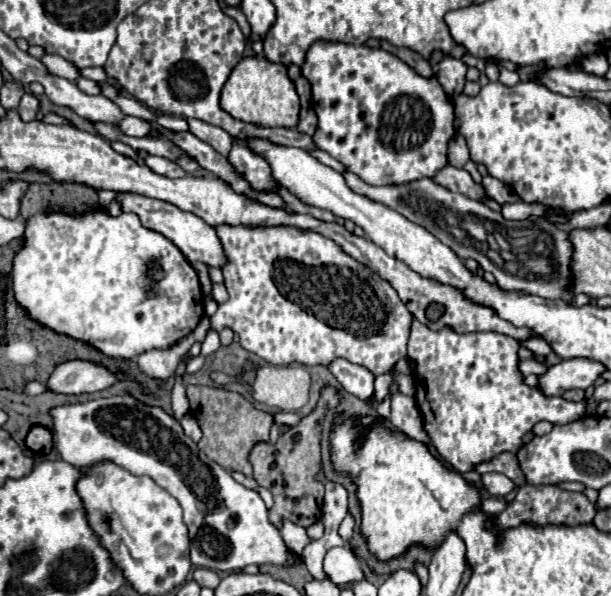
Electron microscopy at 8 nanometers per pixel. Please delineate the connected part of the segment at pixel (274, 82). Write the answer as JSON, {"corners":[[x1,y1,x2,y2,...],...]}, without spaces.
{"corners":[[256,56,240,60,232,70,222,88,220,106,232,118,262,128,296,128,300,114,300,100,294,82,288,76,288,68,284,64,272,64]]}

